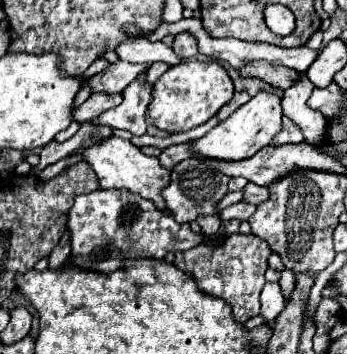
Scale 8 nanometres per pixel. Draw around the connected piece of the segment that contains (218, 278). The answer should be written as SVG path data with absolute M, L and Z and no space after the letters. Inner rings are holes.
M233 234L227 236L219 246L211 248L205 244L199 244L191 250L177 252L175 254L175 266L193 276L199 290L203 294L223 298L227 304L233 306L233 318L241 324L245 324L249 318L259 314L259 294L265 284L265 270L269 268L267 258L271 250L265 240L253 236L253 234Z

